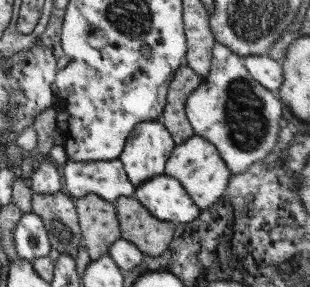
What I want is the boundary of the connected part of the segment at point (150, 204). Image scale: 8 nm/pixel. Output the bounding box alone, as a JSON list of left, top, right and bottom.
[133,174,204,226]

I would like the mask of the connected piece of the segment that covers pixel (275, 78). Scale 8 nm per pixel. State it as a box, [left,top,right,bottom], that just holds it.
[243,55,284,92]

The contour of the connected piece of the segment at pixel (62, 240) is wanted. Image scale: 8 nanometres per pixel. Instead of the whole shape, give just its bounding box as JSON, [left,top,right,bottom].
[32,190,83,259]

